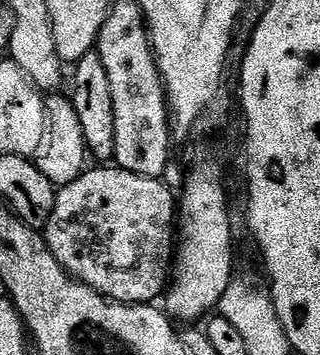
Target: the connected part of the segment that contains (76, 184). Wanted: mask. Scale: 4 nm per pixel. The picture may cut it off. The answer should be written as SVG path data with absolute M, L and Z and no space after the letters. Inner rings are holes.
M100 164L95 167L85 169L84 173L78 176L73 183L59 187L56 191L56 203L54 204L54 212L50 216L48 225L44 227L42 233L50 252L54 252L54 256L58 260L58 264L62 264L62 268L67 270L77 282L86 284L90 288L94 288L103 298L107 298L113 302L127 302L129 304L152 304L157 300L156 297L163 295L170 285L170 271L174 266L174 239L178 234L178 198L174 190L167 186L163 178L151 178L150 176L142 176L135 174L129 170L122 170L115 164Z

